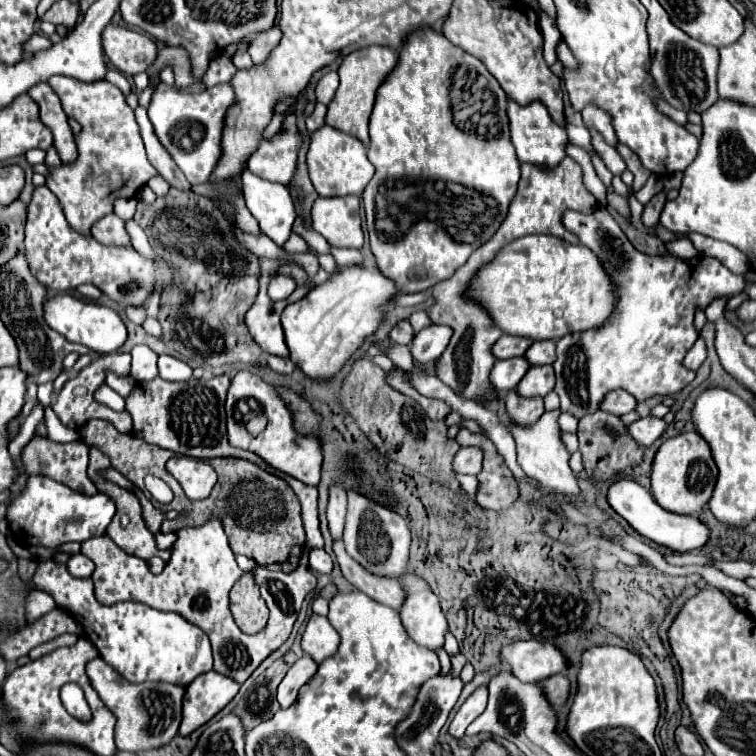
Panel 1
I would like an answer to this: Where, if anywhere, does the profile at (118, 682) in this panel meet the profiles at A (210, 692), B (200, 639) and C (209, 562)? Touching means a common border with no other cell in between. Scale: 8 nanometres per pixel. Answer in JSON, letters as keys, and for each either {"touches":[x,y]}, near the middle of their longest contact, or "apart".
{"A":{"touches":[181,710]},"B":{"touches":[133,682]},"C":"apart"}

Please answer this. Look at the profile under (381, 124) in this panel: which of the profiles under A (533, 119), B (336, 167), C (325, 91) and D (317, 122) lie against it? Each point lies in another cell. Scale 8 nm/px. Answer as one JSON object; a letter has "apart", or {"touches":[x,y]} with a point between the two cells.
{"A":{"touches":[509,131]},"B":{"touches":[373,167]},"C":"apart","D":"apart"}

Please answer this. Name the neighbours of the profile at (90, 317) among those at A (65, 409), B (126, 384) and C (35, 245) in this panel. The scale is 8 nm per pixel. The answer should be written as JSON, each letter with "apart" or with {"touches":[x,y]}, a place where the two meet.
{"A":{"touches":[109,352]},"B":"apart","C":{"touches":[64,291]}}

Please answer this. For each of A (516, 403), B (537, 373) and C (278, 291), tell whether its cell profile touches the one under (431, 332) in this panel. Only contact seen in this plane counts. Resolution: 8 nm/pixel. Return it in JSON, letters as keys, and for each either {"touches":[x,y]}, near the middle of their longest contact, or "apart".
{"A":"apart","B":"apart","C":"apart"}

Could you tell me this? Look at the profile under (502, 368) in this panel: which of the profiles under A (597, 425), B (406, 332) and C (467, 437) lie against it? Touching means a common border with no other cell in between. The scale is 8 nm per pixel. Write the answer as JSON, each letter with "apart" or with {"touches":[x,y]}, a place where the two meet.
{"A":"apart","B":"apart","C":"apart"}

